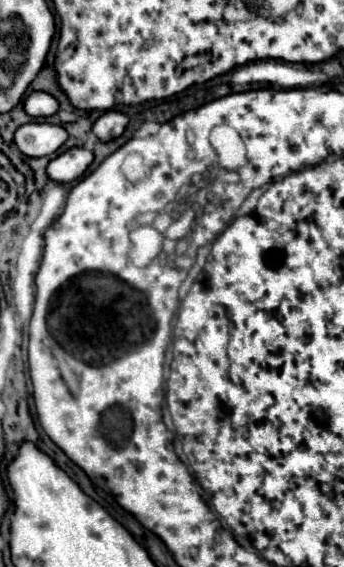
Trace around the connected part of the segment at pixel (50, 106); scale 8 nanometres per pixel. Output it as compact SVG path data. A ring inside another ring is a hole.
M43 91L31 93L23 103L25 113L31 117L49 117L57 111L57 107L59 107L57 101L49 93L43 93Z

